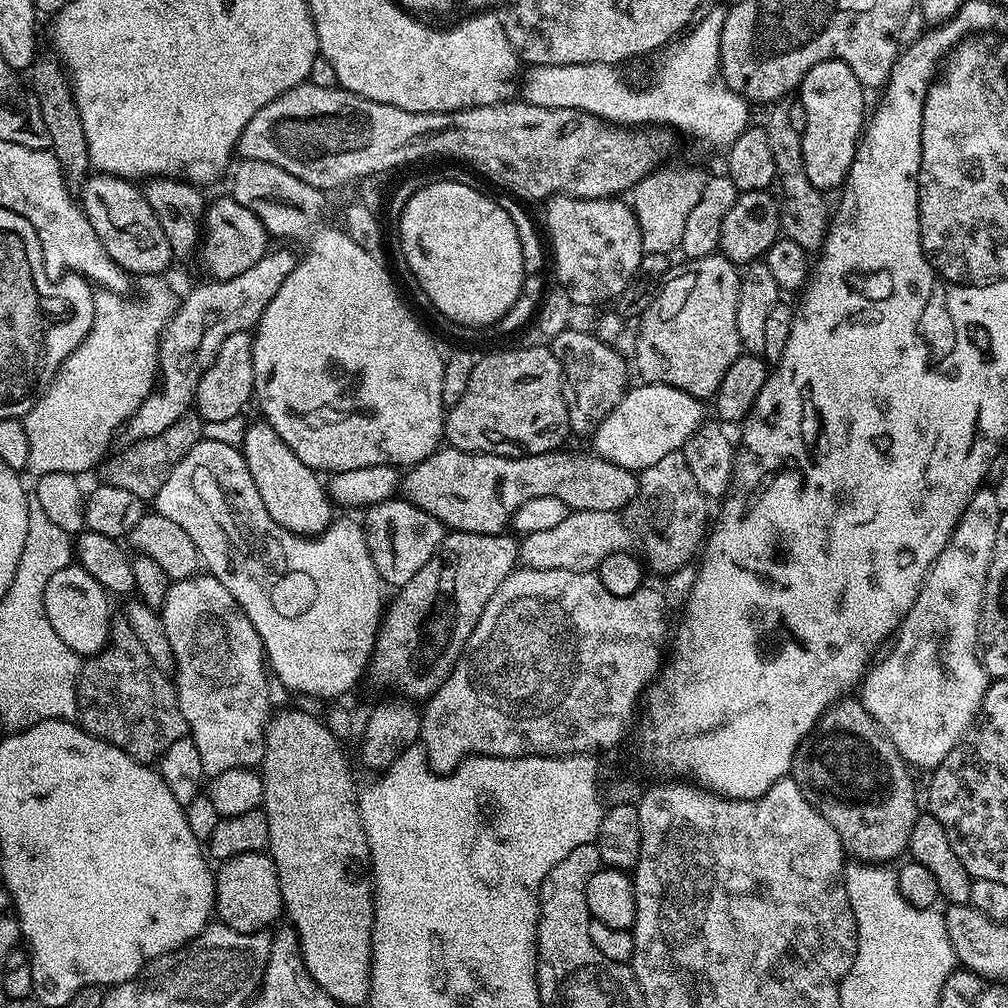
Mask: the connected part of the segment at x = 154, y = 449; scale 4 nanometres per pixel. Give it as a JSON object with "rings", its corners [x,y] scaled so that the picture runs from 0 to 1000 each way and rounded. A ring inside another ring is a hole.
{"rings":[[[188,411],[177,415],[177,419],[169,423],[169,427],[153,431],[153,435],[128,439],[126,441],[128,444],[123,445],[116,452],[108,451],[98,461],[98,475],[109,482],[117,482],[117,486],[129,486],[129,490],[137,490],[139,496],[150,497],[157,490],[157,486],[161,486],[165,474],[171,469],[175,459],[200,436],[198,424],[200,418],[197,412]]]}

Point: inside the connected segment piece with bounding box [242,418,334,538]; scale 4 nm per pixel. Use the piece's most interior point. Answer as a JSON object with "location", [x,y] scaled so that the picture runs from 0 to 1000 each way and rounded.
{"location":[291,491]}

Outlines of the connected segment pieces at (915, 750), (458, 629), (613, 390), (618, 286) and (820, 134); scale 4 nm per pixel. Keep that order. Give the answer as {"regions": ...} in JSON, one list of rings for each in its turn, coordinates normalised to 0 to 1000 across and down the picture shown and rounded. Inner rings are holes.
{"regions":[[[[974,482],[962,494],[938,546],[923,562],[913,582],[911,593],[888,628],[889,640],[877,656],[866,658],[855,675],[851,690],[857,702],[871,716],[882,736],[902,759],[929,762],[942,748],[945,740],[964,721],[972,697],[978,688],[982,672],[970,646],[974,635],[974,600],[980,576],[982,558],[988,541],[990,518],[994,506],[990,502],[987,483]]],[[[448,526],[438,538],[437,548],[438,551],[429,552],[427,558],[423,558],[423,562],[419,562],[419,565],[415,565],[415,569],[411,569],[411,573],[407,573],[407,577],[403,577],[392,588],[393,596],[386,603],[384,600],[383,610],[377,617],[377,626],[373,628],[373,639],[367,656],[368,666],[373,666],[381,675],[398,675],[401,678],[401,687],[405,689],[402,691],[413,696],[424,695],[440,680],[460,648],[470,621],[474,621],[478,605],[482,605],[486,593],[514,560],[514,536],[508,530],[475,532],[469,528]],[[439,591],[440,608],[433,611],[433,602]]],[[[564,323],[562,327],[558,327],[558,331],[554,331],[554,335],[550,335],[546,342],[548,349],[554,355],[556,360],[556,371],[560,374],[560,398],[563,404],[563,423],[568,430],[583,429],[590,430],[592,423],[609,407],[609,403],[613,403],[613,399],[619,394],[619,390],[625,384],[623,378],[623,365],[625,369],[625,361],[618,357],[613,350],[610,349],[608,342],[601,338],[597,338],[586,328],[574,329],[571,323]]],[[[550,194],[543,199],[544,205],[544,230],[542,226],[542,234],[546,239],[546,250],[552,253],[552,274],[555,281],[565,292],[568,303],[575,304],[575,302],[595,302],[598,298],[603,300],[610,299],[612,294],[617,292],[619,285],[629,277],[629,275],[636,269],[637,259],[641,253],[638,246],[637,232],[634,228],[634,218],[628,210],[628,203],[621,200],[618,202],[618,197],[604,196],[602,198],[576,198],[570,194]]],[[[816,60],[812,62],[800,73],[800,77],[793,85],[792,96],[794,103],[798,106],[798,119],[796,115],[796,161],[800,169],[800,177],[808,181],[808,185],[814,188],[821,187],[832,188],[840,180],[841,170],[847,161],[849,144],[853,142],[853,136],[859,126],[859,111],[857,115],[857,94],[859,88],[851,81],[847,69],[839,65],[834,60]]]]}

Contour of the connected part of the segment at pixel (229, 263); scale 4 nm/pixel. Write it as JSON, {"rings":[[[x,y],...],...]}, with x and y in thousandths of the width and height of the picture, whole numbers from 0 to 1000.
{"rings":[[[222,192],[219,198],[205,203],[200,219],[200,250],[202,246],[202,266],[211,279],[227,278],[244,265],[245,256],[257,256],[267,249],[267,227],[244,204],[240,204],[229,193]]]}

